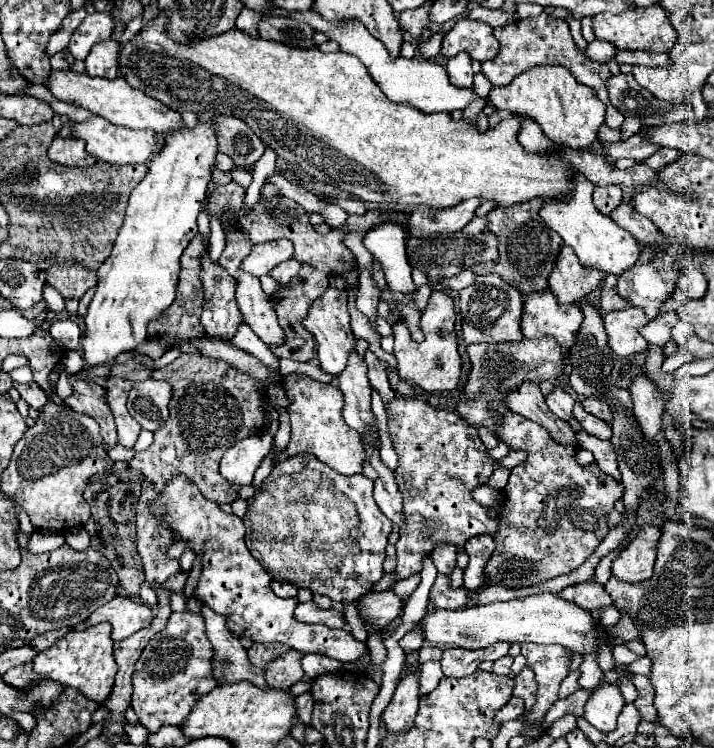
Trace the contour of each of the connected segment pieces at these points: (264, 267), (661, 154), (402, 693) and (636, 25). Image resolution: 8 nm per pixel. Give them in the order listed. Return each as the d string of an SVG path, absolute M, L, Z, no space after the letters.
M273 240L255 244L251 254L243 260L241 268L253 276L269 274L277 264L289 260L293 256L293 244L289 240Z
M659 148L653 156L649 156L649 158L645 160L645 164L647 164L649 168L653 168L653 170L661 170L663 166L671 164L673 160L677 160L677 156L679 156L679 152L673 150L673 148Z
M417 666L415 672L411 670L405 678L399 680L393 698L381 716L389 732L403 732L413 726L419 708L419 676L421 668Z
M647 6L647 8L629 8L619 14L597 14L593 16L593 32L595 38L607 40L615 44L619 50L649 50L649 52L667 52L673 48L677 36L675 28L671 26L671 20L667 12L659 6Z

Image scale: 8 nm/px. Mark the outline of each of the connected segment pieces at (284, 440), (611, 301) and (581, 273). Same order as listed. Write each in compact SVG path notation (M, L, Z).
M278 409L279 429L274 437L274 458L278 461L279 453L287 447L290 441L291 426L290 417L286 410Z
M607 274L603 290L601 290L601 302L599 302L603 312L611 312L611 310L623 310L627 306L627 300L623 300L617 294L617 276L615 274Z
M563 244L549 276L549 290L557 296L561 304L579 302L591 290L595 290L603 278L605 274L601 270L583 266L577 260L573 248Z

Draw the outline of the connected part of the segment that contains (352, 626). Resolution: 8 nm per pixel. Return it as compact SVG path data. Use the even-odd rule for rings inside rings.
M343 602L343 608L345 608L345 618L347 618L349 632L353 632L357 636L357 640L365 640L369 634L365 632L365 626L361 626L361 622L357 620L357 612L355 612L353 602Z

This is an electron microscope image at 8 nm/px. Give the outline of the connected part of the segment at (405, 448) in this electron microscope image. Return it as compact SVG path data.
M395 396L389 406L389 434L393 438L395 452L399 454L399 466L395 472L395 480L399 492L403 496L403 512L405 512L405 526L399 530L397 540L397 568L395 574L399 578L407 578L415 572L421 572L421 556L433 550L433 544L449 542L455 546L463 546L467 538L477 534L495 534L499 530L501 518L491 518L487 508L473 500L471 492L475 487L485 484L493 473L493 462L487 454L485 444L479 438L479 432L465 424L457 412L437 410L427 404L423 398L403 398Z

